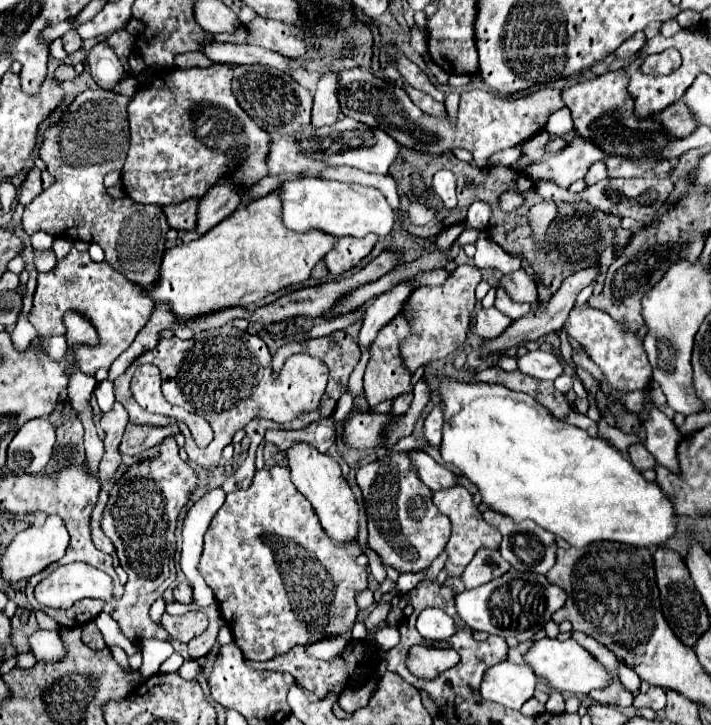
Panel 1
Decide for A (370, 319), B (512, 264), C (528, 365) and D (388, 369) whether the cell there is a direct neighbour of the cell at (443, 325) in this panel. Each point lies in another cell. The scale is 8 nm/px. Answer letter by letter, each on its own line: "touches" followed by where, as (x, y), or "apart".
A: touches (405, 301)
B: touches (476, 266)
C: apart
D: touches (403, 339)

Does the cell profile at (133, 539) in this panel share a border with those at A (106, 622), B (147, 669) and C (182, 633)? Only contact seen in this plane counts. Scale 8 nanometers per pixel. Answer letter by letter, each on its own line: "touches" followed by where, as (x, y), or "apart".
A: touches (120, 627)
B: touches (154, 639)
C: touches (165, 629)

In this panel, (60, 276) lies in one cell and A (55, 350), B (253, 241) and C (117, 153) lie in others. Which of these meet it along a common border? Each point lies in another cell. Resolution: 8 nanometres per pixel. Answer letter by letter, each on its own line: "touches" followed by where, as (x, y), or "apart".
A: touches (51, 334)
B: touches (146, 295)
C: touches (120, 273)

